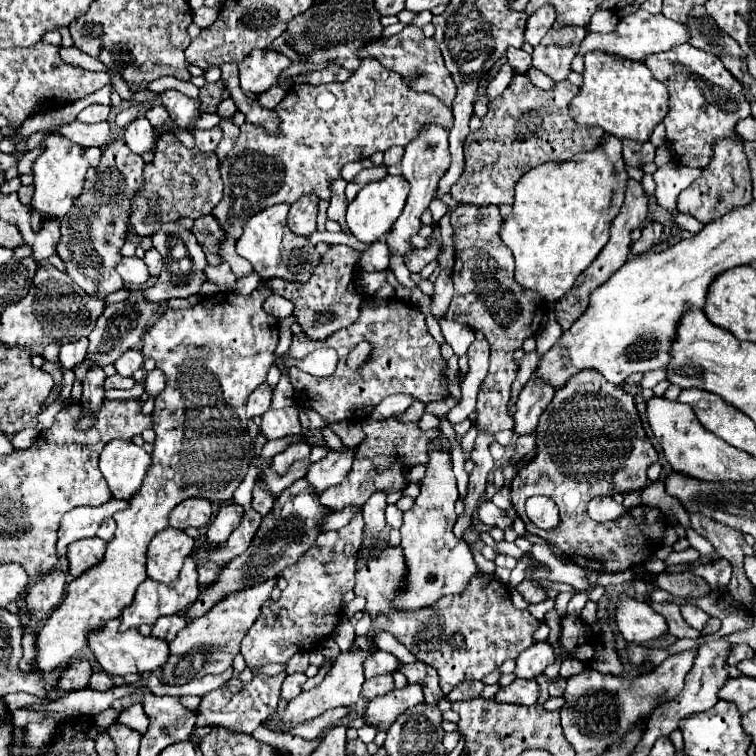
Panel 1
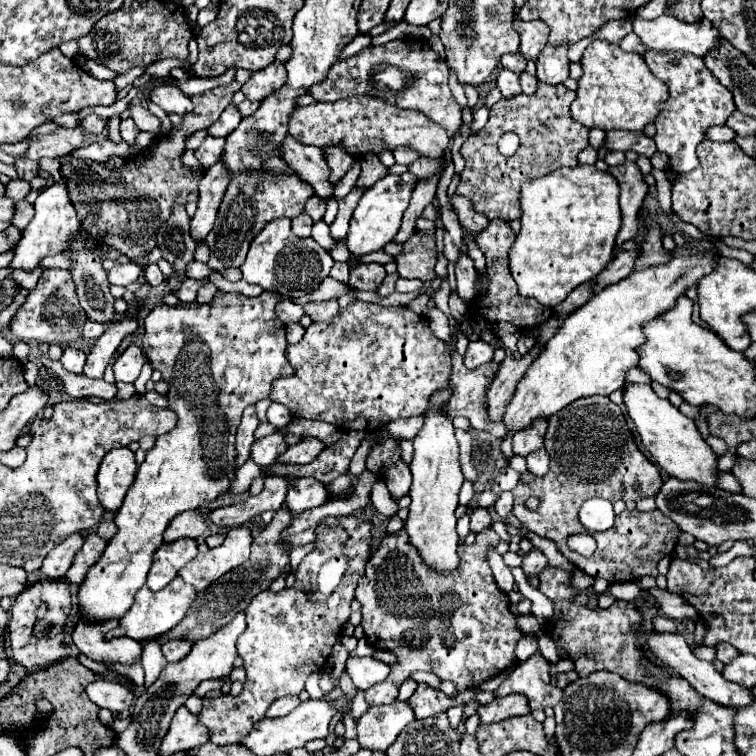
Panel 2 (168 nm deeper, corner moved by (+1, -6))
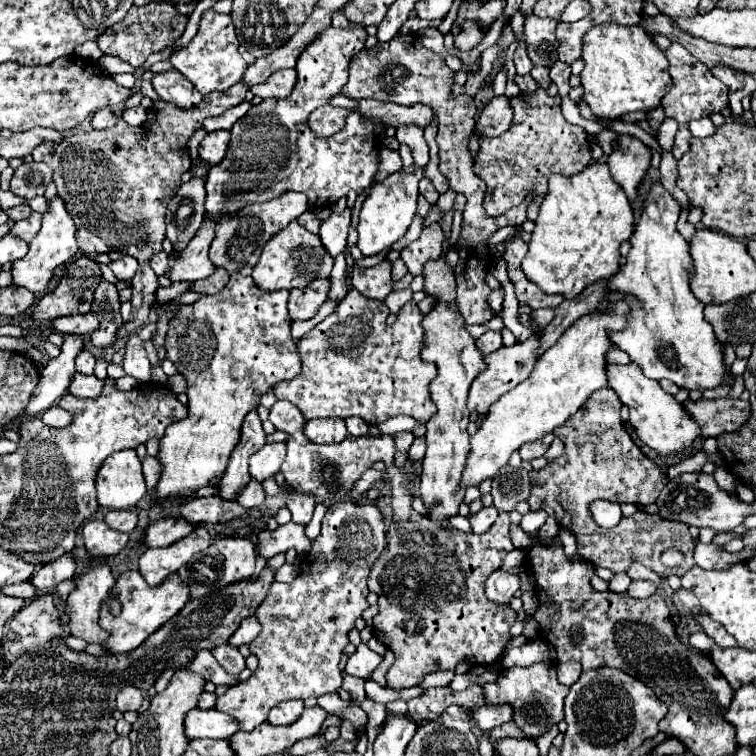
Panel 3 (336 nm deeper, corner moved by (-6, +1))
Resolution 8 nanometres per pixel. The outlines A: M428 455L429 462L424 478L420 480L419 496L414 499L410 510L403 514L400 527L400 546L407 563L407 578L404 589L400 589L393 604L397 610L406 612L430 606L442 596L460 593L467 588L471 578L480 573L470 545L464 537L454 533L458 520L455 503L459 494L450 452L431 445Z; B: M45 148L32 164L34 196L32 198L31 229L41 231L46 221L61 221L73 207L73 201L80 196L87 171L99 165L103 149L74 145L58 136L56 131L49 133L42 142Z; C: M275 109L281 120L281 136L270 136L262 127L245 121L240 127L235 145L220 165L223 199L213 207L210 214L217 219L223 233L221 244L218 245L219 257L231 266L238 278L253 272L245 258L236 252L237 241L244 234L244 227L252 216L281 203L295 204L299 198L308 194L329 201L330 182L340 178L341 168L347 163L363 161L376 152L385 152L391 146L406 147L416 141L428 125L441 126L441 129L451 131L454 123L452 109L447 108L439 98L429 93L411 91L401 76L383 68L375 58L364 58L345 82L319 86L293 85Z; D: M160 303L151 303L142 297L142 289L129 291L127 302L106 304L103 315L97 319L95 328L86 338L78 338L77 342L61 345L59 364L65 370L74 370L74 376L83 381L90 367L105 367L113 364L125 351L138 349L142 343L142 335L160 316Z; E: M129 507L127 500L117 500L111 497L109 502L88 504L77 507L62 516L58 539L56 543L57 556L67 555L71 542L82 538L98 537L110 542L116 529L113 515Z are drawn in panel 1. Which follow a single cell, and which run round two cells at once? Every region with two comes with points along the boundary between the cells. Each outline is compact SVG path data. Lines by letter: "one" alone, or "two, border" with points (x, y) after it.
A: one
B: one
C: one
D: two, border (88, 337), (85, 359), (73, 369)
E: two, border (111, 517), (106, 517), (98, 525), (95, 533), (96, 536)

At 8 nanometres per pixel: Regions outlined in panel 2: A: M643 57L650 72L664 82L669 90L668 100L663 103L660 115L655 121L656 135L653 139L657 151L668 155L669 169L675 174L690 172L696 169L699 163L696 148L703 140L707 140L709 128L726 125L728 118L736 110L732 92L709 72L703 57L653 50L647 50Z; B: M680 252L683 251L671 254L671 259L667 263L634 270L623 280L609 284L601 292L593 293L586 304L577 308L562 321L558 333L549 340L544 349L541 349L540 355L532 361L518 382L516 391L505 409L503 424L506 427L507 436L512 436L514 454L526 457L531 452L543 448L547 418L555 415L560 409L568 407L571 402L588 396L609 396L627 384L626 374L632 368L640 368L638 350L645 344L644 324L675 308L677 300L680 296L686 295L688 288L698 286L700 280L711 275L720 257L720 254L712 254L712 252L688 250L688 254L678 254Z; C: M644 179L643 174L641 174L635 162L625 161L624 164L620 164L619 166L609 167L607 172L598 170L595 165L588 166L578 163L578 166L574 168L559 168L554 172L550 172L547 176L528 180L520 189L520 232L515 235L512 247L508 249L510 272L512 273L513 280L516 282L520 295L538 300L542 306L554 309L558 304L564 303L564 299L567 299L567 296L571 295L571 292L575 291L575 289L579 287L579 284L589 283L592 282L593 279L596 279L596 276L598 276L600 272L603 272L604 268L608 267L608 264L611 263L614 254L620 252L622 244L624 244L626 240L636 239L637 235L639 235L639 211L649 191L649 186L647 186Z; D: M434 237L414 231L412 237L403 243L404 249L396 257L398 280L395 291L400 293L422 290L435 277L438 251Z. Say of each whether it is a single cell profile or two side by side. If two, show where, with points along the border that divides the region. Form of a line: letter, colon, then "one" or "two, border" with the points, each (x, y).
A: one
B: two, border (546, 419), (539, 417), (527, 428), (518, 430), (512, 436)
C: two, border (607, 170), (619, 187), (620, 227), (615, 235), (613, 248), (615, 253)
D: two, border (399, 277), (421, 279), (426, 284)

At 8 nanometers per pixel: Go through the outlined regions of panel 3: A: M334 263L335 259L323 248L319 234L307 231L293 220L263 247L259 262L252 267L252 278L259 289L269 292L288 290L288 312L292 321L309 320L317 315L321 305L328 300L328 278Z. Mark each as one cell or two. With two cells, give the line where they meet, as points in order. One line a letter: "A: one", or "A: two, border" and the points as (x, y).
A: two, border (327, 278), (322, 276), (316, 277), (305, 287), (296, 287), (290, 292)

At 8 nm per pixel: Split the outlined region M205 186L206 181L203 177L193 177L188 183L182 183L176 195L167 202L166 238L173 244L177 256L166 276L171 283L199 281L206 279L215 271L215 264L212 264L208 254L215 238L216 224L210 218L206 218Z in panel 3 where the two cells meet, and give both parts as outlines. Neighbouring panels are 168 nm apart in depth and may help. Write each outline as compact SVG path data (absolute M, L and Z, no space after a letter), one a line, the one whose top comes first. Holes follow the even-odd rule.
M193 177L188 183L182 183L176 195L167 202L166 206L166 238L173 244L174 253L179 256L187 244L195 237L201 228L205 214L206 181L203 177Z
M204 218L195 237L170 266L166 277L171 283L199 281L214 273L215 264L212 264L208 254L215 238L215 226L210 218Z

